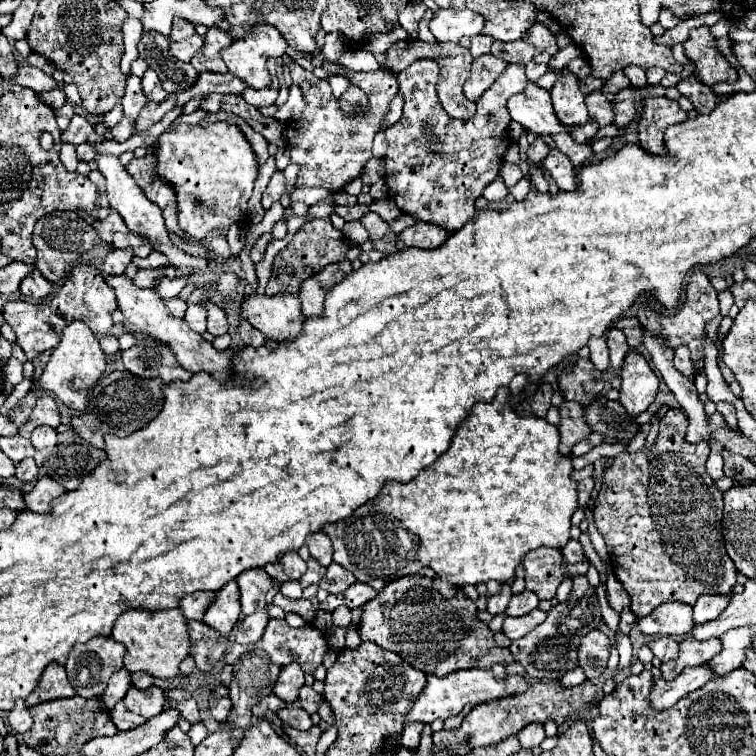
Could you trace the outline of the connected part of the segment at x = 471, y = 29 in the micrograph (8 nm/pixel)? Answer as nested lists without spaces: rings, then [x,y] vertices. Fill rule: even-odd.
[[[437,9],[429,23],[433,37],[439,43],[459,43],[461,37],[473,37],[481,33],[485,19],[469,9]]]

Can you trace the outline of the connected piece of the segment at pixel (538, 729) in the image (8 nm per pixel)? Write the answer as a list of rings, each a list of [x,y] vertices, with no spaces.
[[[527,725],[525,729],[521,729],[521,733],[517,735],[521,741],[523,749],[533,749],[537,745],[541,745],[541,741],[547,737],[543,731],[543,725]]]

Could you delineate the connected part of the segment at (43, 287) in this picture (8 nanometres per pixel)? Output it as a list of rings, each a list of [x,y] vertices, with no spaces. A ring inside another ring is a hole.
[[[33,269],[19,285],[19,293],[29,299],[43,299],[51,295],[51,291],[53,291],[53,285],[37,269]]]

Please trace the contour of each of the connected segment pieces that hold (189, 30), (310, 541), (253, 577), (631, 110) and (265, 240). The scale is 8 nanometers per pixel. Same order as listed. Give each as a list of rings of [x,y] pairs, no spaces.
[[[175,17],[175,19],[173,19],[171,41],[181,41],[181,39],[193,35],[193,33],[195,33],[195,25],[193,25],[193,23],[189,23],[189,21],[183,19],[183,17]]]
[[[321,531],[319,533],[311,533],[305,543],[307,543],[309,553],[311,553],[313,559],[317,559],[323,567],[331,565],[333,549],[331,549],[331,541],[329,541],[329,537],[325,533],[321,533]]]
[[[249,569],[237,577],[241,589],[241,613],[249,615],[265,607],[265,595],[273,587],[269,575],[263,569]]]
[[[627,87],[623,89],[621,93],[617,93],[615,97],[615,103],[613,103],[613,113],[615,113],[615,119],[613,119],[613,125],[617,129],[623,129],[625,125],[629,125],[629,121],[633,119],[635,115],[635,105],[637,105],[637,99],[633,99],[635,95],[639,95],[641,91],[635,89],[635,87]]]
[[[263,233],[263,235],[253,243],[253,247],[251,247],[251,259],[253,259],[253,263],[259,263],[259,261],[263,259],[263,253],[265,253],[265,249],[267,249],[267,245],[269,245],[271,239],[273,239],[271,233]]]

